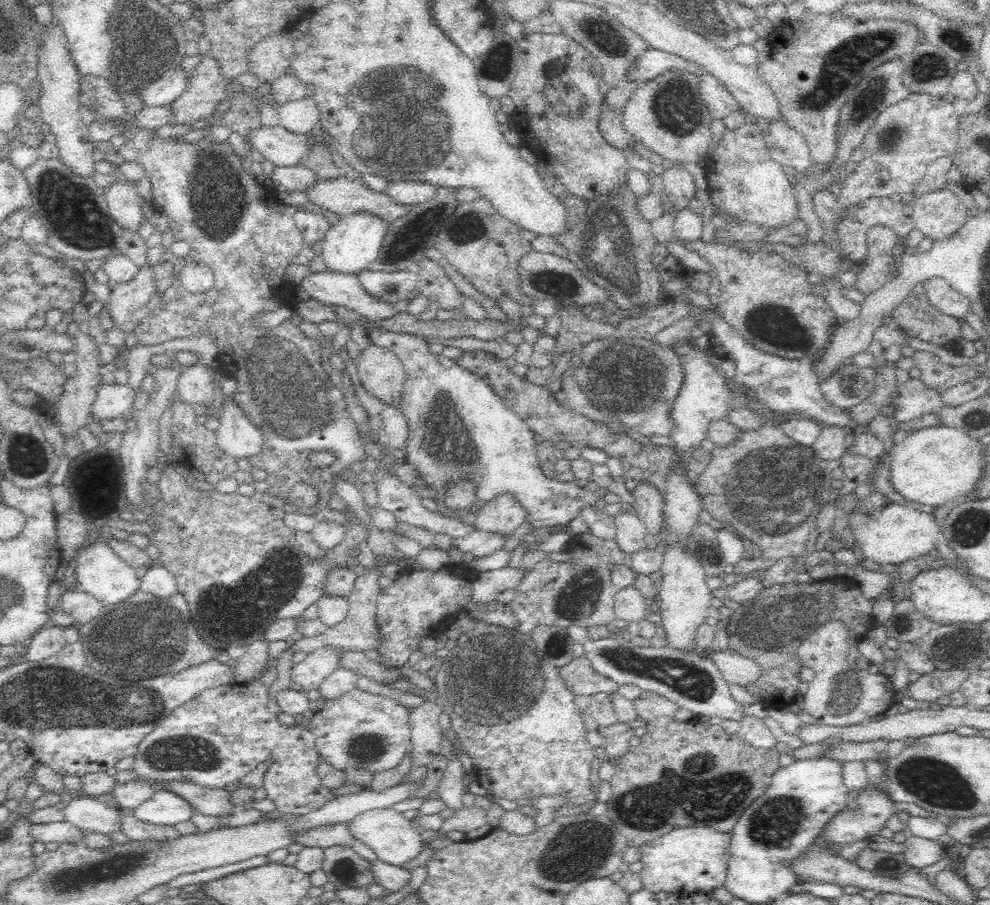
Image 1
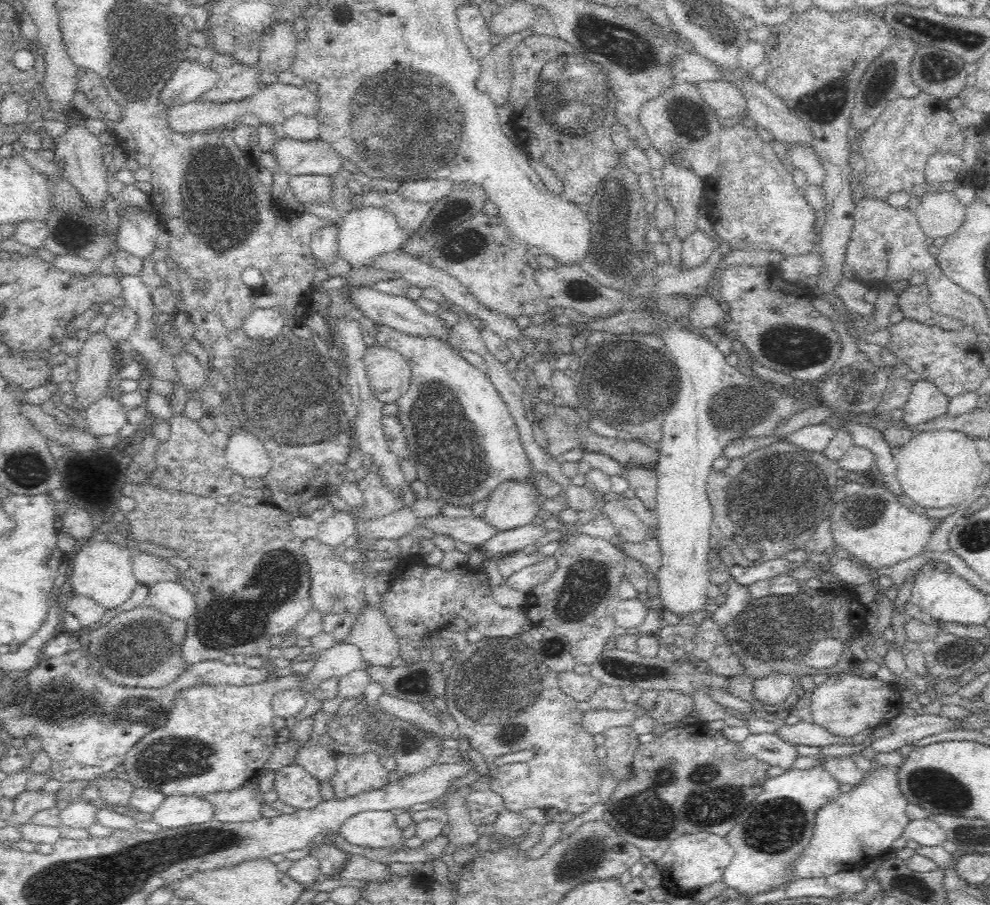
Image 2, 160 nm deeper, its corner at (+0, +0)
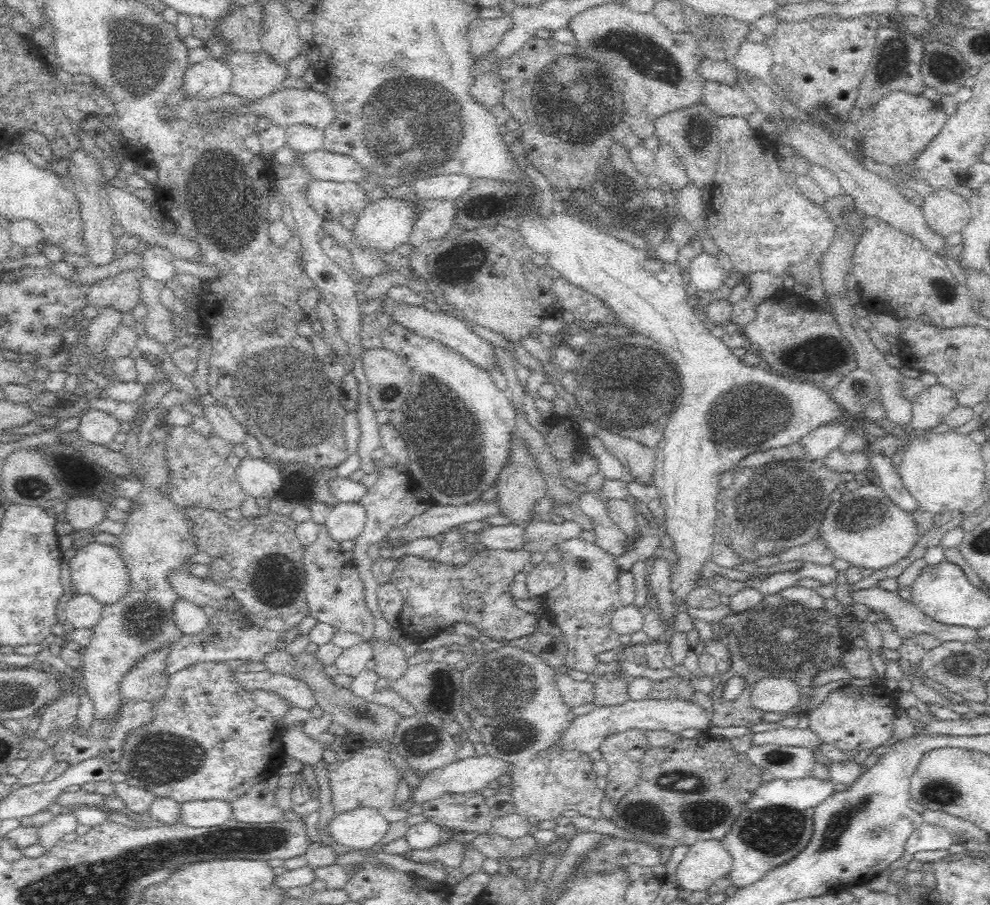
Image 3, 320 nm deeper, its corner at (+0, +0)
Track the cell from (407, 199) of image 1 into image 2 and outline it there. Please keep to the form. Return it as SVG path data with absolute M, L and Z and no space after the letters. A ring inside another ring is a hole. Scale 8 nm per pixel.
M427 178L420 182L406 182L400 186L400 194L406 199L434 204L454 192L457 183L446 178Z

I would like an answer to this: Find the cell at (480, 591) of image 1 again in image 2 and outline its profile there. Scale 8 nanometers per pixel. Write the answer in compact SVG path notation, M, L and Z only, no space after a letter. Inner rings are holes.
M553 556L543 557L536 564L531 564L518 573L507 578L507 583L515 589L529 593L534 587L550 580L557 568L556 559Z

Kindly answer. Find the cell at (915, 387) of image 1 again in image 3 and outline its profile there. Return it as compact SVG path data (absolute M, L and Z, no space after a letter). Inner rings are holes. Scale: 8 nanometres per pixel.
M942 385L924 389L912 402L913 432L931 432L940 430L944 418L954 410L957 404L955 394Z

